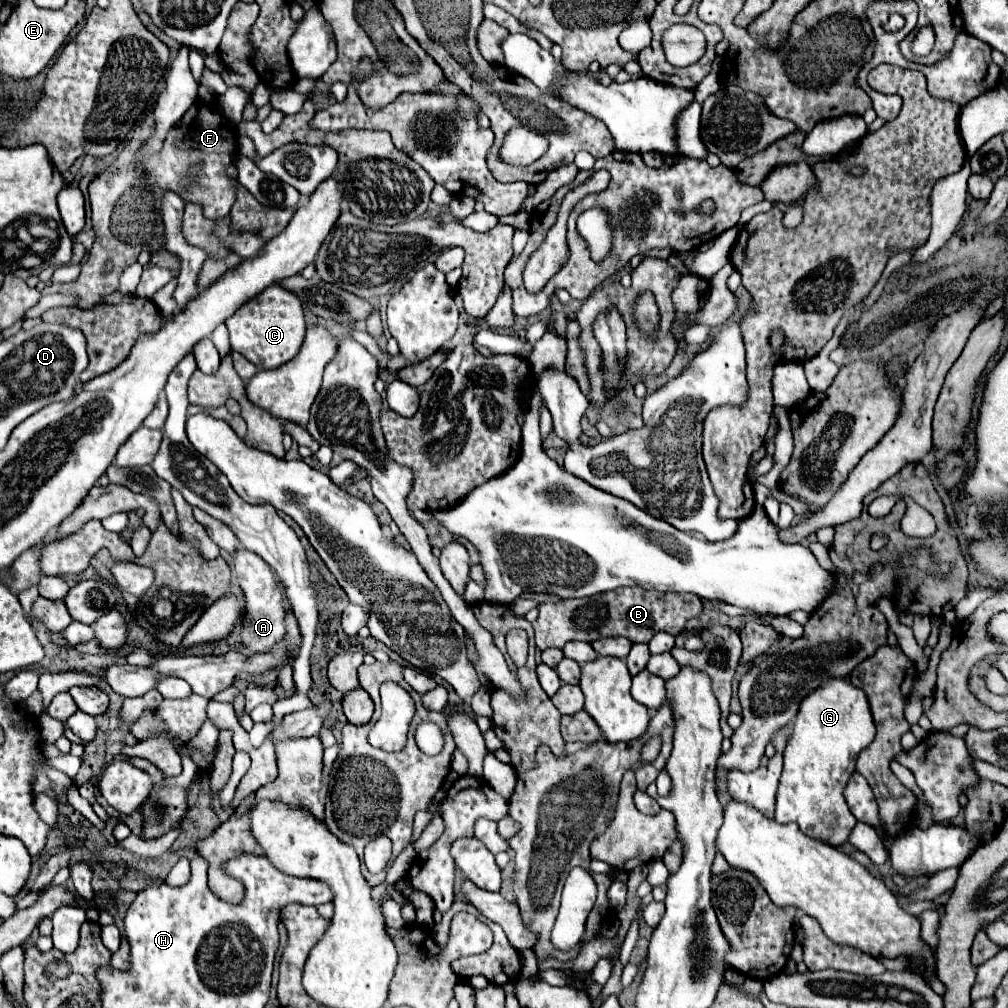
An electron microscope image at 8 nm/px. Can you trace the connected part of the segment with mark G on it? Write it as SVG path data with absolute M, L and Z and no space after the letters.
M840 678L826 680L822 684L822 688L814 690L810 696L806 696L800 704L800 712L792 726L792 736L788 740L788 748L784 750L784 770L782 770L780 786L776 792L774 819L778 820L780 824L796 822L806 836L818 838L832 846L846 844L852 828L856 826L856 818L850 814L842 792L846 788L848 778L854 772L860 750L874 740L874 734L876 734L876 728L872 722L866 694L862 690L854 688L848 680L840 680Z

